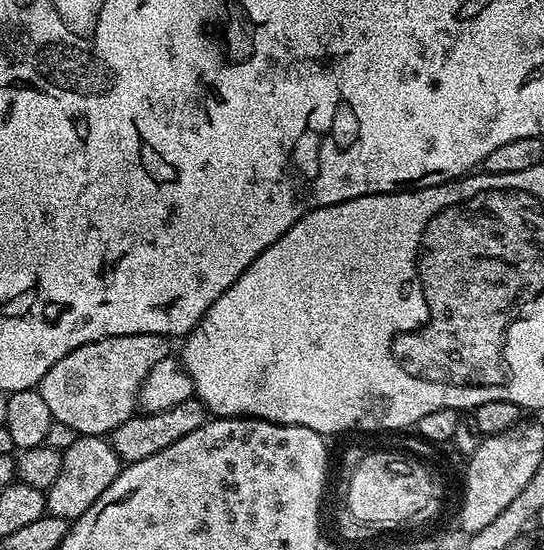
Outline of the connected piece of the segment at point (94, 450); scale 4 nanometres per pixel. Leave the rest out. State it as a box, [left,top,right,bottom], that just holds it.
[48,434,123,520]

